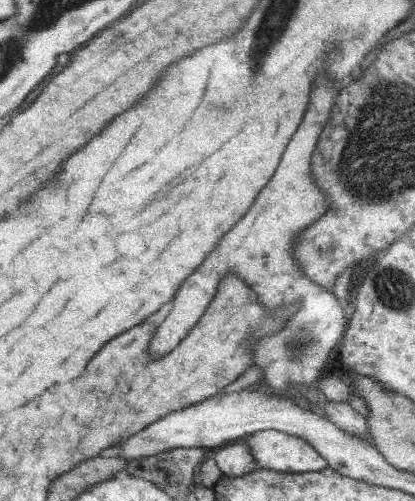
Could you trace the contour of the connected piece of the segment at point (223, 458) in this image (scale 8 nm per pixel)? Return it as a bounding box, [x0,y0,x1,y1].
[214,441,260,477]

